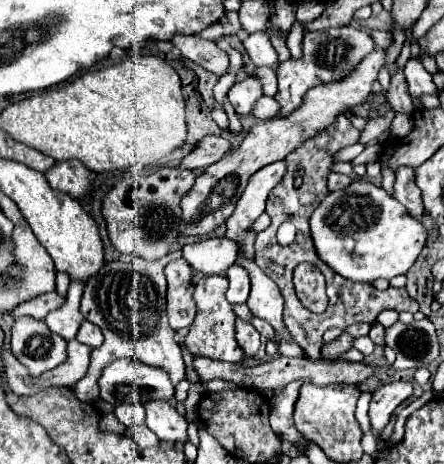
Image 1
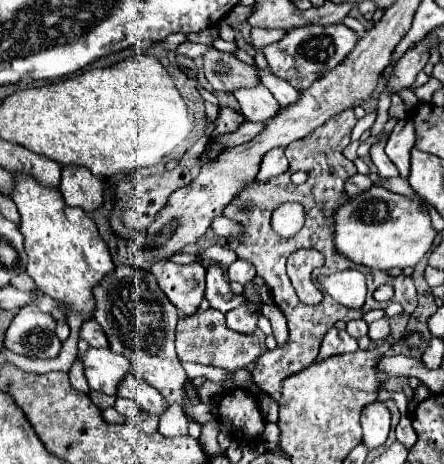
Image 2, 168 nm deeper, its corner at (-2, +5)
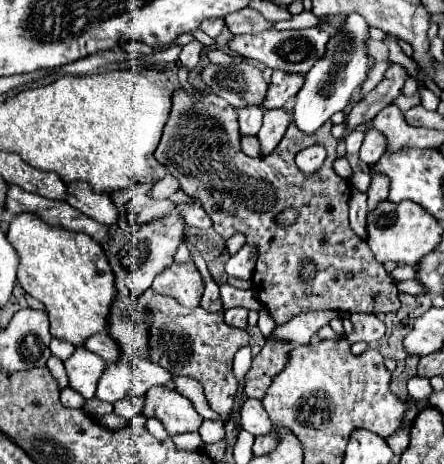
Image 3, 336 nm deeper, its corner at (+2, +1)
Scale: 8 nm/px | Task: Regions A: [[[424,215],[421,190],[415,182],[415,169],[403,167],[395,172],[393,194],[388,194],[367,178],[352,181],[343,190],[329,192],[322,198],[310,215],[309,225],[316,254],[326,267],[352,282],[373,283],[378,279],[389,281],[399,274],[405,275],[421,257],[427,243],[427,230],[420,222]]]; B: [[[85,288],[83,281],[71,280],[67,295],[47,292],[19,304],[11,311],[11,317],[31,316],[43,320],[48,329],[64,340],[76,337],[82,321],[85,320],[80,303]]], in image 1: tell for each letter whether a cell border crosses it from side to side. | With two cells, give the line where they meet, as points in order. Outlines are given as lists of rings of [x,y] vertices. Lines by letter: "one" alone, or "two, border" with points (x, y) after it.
A: two, border (390, 194), (413, 217), (420, 220)
B: two, border (66, 296), (65, 301), (56, 309), (50, 311), (43, 320)

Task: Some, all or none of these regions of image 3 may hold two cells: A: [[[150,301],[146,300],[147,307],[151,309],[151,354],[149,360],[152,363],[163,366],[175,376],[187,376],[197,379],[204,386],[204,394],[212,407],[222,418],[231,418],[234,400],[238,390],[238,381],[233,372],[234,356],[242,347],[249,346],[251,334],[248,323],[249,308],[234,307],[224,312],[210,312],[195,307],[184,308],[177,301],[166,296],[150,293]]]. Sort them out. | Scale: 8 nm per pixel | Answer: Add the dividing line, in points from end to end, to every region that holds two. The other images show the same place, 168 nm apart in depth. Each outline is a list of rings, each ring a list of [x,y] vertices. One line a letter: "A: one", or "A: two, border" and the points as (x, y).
A: two, border (223, 312), (222, 318), (227, 324), (247, 330)

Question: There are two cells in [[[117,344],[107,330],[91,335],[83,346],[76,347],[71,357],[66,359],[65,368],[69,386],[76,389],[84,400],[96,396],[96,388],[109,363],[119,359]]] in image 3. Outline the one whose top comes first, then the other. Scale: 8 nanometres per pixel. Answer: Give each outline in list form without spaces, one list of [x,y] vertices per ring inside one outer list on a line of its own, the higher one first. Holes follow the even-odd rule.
[[[107,330],[91,335],[87,340],[84,340],[83,346],[91,353],[99,355],[108,364],[115,363],[119,359],[120,352],[117,349],[117,344],[109,336]]]
[[[78,346],[65,362],[69,386],[76,389],[84,400],[92,399],[96,396],[97,385],[107,367],[108,363],[99,355],[91,353],[84,346]]]

